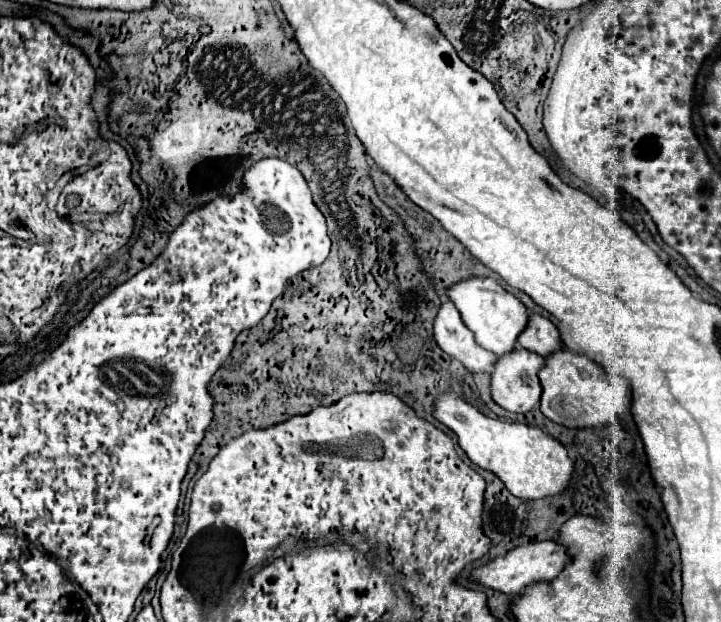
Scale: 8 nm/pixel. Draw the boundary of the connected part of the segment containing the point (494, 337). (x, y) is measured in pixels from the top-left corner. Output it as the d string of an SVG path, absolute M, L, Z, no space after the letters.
M470 278L470 280L462 280L462 282L454 284L448 290L448 296L456 304L458 312L462 314L464 324L474 332L476 342L482 348L486 348L498 356L506 356L508 352L516 350L516 340L528 324L528 310L514 294L506 292L492 278Z

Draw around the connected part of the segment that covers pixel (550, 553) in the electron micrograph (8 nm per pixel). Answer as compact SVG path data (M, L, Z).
M546 540L546 542L534 542L526 546L518 546L512 552L492 560L490 564L478 568L472 572L472 578L488 588L494 588L504 594L520 594L524 588L536 584L538 580L554 580L570 562L568 548L562 548L560 542Z

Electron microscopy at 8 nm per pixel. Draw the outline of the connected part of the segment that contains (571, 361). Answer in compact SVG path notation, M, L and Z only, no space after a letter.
M560 350L546 358L546 366L540 370L542 382L542 414L566 428L596 428L612 424L616 416L622 416L630 408L632 395L630 384L622 376L610 376L602 366L594 364L582 354Z

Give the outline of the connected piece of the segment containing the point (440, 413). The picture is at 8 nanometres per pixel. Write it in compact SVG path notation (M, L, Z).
M442 394L436 400L436 418L444 426L454 430L454 434L458 436L458 444L474 464L500 476L506 488L518 498L538 500L558 496L568 488L574 476L574 460L570 460L564 444L560 444L550 434L544 434L536 426L516 422L508 424L488 418L456 394Z

